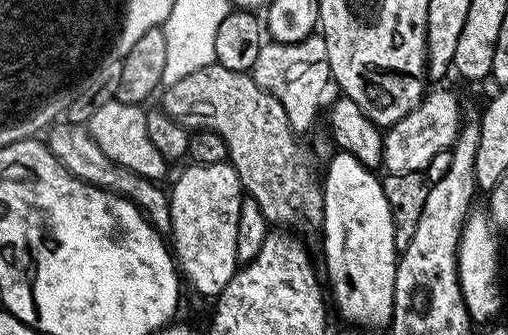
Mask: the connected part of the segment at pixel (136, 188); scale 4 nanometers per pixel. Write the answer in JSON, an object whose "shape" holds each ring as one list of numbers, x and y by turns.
{"shape":[[58,121,49,128,49,135,50,152,57,157,60,165,64,165,64,169,68,169,74,174,76,179,82,179,85,183,91,183,93,187,102,187,105,191,113,191,115,195,122,195,126,199,131,199,159,233,169,232,169,194,165,190,161,191,155,180,140,177,136,173,132,173,132,169,124,169,124,165,112,161,112,157,108,157,108,153,104,153,104,149,100,149,100,145,96,145,89,126]]}

